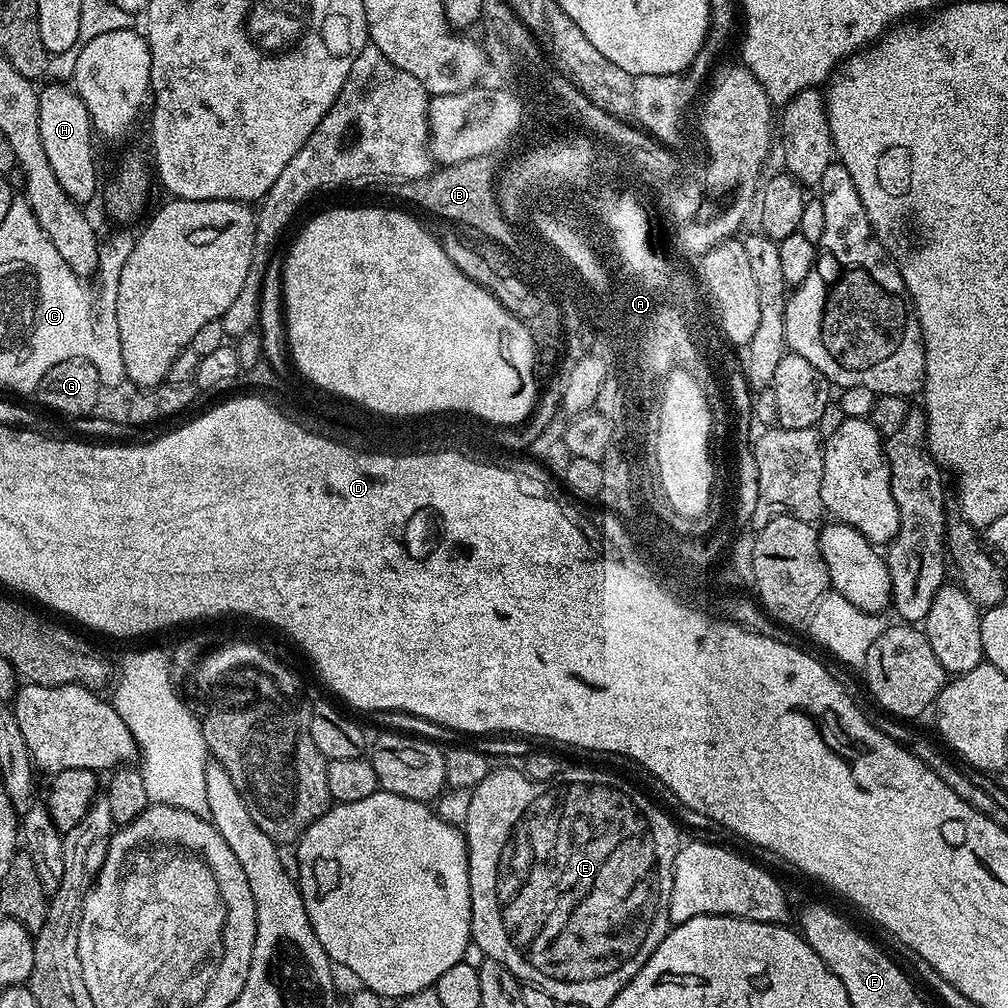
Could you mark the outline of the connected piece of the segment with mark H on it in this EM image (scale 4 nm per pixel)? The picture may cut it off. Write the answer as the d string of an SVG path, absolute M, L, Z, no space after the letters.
M67 83L48 84L39 89L40 101L38 102L38 131L42 134L42 146L46 150L46 159L58 177L58 183L62 190L78 205L88 206L88 203L96 196L96 187L100 184L100 176L96 173L96 148L92 145L94 131L91 116L87 112L87 106L82 98Z

